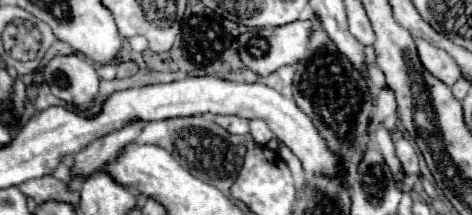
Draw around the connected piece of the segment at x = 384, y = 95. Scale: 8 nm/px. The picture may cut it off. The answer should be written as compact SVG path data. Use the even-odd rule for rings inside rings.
M381 89L377 93L377 107L375 107L375 115L372 116L369 124L369 132L376 130L380 124L383 124L386 129L395 129L392 121L386 121L389 115L395 115L395 95L391 89ZM385 119L385 121L381 121Z

